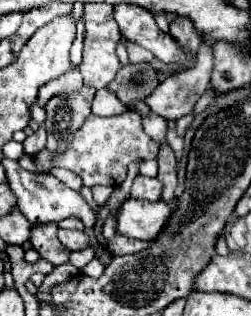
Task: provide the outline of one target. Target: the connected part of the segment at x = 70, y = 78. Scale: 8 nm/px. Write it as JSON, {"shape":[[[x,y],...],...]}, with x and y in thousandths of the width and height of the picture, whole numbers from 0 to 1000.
{"shape":[[[275,215],[275,222],[259,228],[251,241],[235,241],[227,253],[203,253],[195,266],[163,272],[147,329],[155,329],[163,342],[179,342],[179,335],[187,335],[187,316],[203,316],[203,304],[259,301],[319,285],[331,272],[331,247],[315,215]]]}

